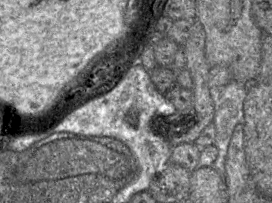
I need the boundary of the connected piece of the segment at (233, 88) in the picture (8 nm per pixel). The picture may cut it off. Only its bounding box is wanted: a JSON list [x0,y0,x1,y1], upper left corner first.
[210,81,249,182]

